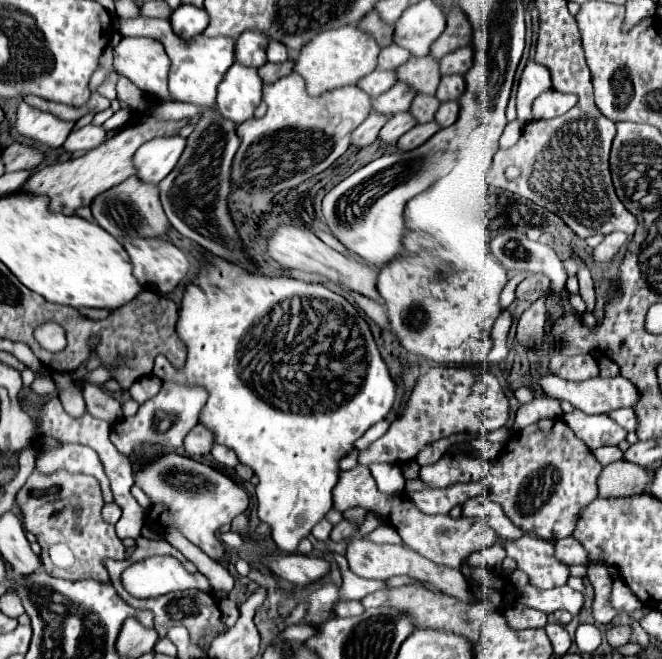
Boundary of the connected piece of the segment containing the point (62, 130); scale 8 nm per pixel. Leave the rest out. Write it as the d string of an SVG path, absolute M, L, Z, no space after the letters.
M20 102L20 106L18 106L16 130L22 136L32 138L40 144L46 144L50 148L62 146L66 136L74 128L74 124L76 122L66 122L66 120L60 120L60 118L48 114L48 112L30 108L26 102Z

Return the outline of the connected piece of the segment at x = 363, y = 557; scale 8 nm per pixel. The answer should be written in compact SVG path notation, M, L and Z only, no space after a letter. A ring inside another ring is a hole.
M354 536L348 542L346 548L346 560L348 566L354 574L358 574L360 578L374 578L374 580L386 580L390 576L396 574L404 574L410 576L414 580L420 582L428 582L432 586L436 586L440 592L446 592L450 596L456 596L460 600L472 600L472 594L468 592L468 582L462 576L460 570L444 566L444 564L436 564L424 556L420 556L418 552L406 548L406 546L396 546L396 544L374 544L372 540L366 540L364 536Z

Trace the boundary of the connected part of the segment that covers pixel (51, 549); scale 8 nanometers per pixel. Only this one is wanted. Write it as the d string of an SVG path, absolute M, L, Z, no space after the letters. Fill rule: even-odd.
M34 470L26 484L16 492L16 504L22 512L26 530L36 534L42 546L42 566L50 576L62 576L68 580L108 580L104 560L126 558L126 548L116 536L114 526L102 520L100 508L104 506L104 500L98 480L92 476L70 474L66 470L54 474Z

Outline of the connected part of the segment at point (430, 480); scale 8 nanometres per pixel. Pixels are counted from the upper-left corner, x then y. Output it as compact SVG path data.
M456 452L444 454L436 464L422 466L420 480L428 488L448 488L454 484L480 482L488 472L484 460L474 460L472 456L462 456Z

